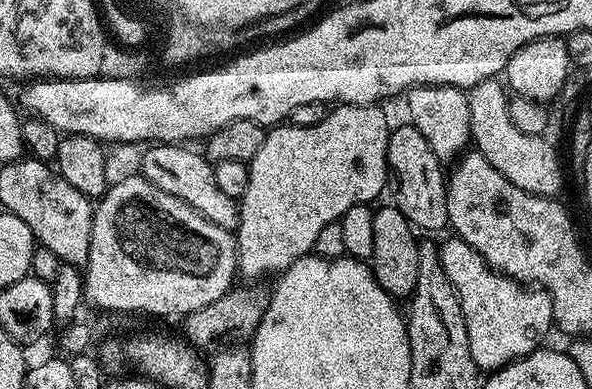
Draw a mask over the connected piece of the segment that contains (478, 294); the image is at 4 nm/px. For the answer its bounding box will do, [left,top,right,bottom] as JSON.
[438,238,555,370]

